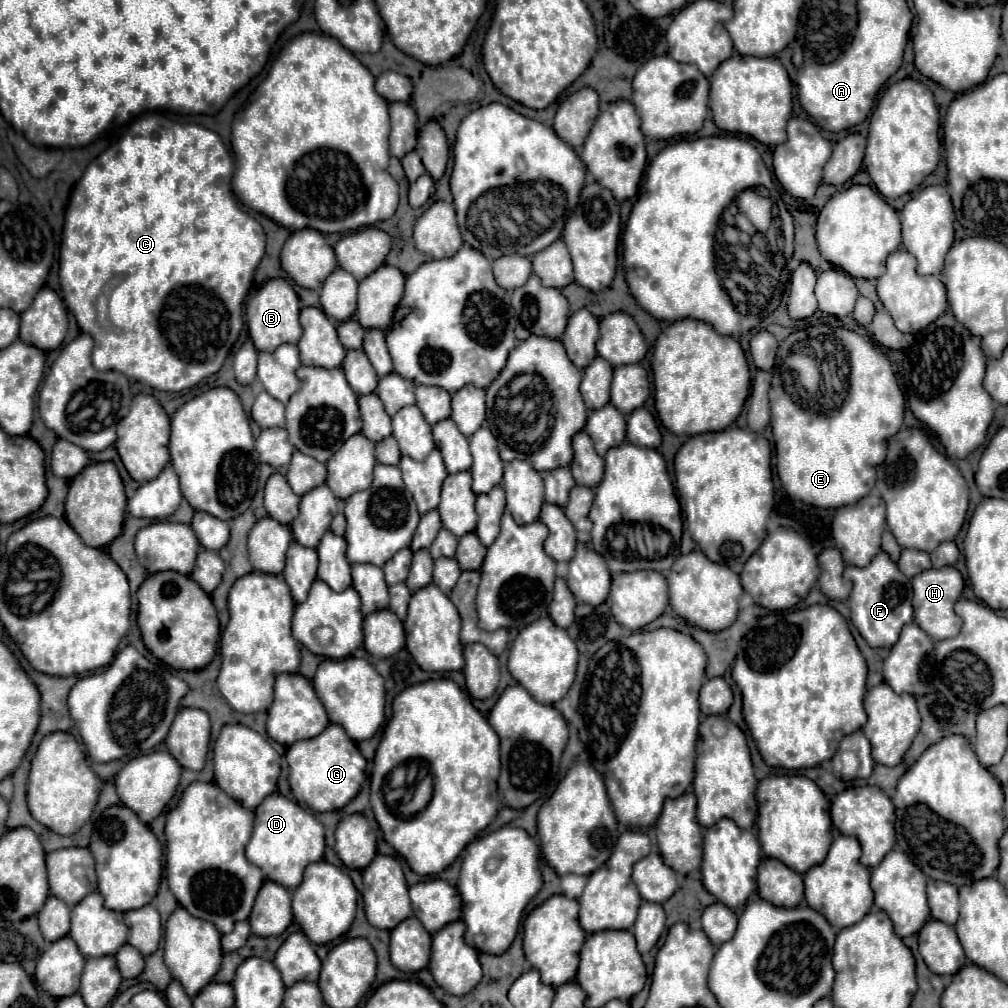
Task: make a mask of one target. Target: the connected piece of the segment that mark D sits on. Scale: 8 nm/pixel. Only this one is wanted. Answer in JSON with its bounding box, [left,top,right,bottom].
[246,792,324,888]

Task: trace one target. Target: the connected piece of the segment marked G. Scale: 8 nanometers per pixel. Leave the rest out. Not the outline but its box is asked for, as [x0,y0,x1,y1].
[286,724,366,812]

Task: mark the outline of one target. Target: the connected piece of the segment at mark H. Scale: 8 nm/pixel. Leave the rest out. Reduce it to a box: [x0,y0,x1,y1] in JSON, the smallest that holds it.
[912,568,964,640]

